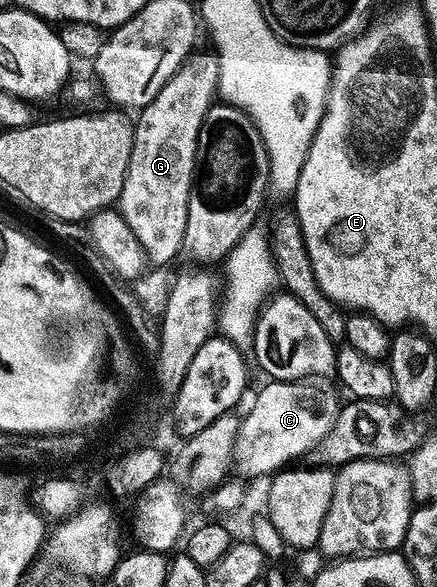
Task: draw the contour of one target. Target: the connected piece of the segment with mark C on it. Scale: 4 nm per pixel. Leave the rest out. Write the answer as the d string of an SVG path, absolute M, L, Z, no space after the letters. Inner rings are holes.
M327 379L314 383L267 383L259 393L251 414L239 427L239 442L233 454L237 473L252 479L286 470L298 457L306 458L333 431L339 418L340 390ZM339 392L339 393L338 393ZM293 461L293 462L290 462Z

